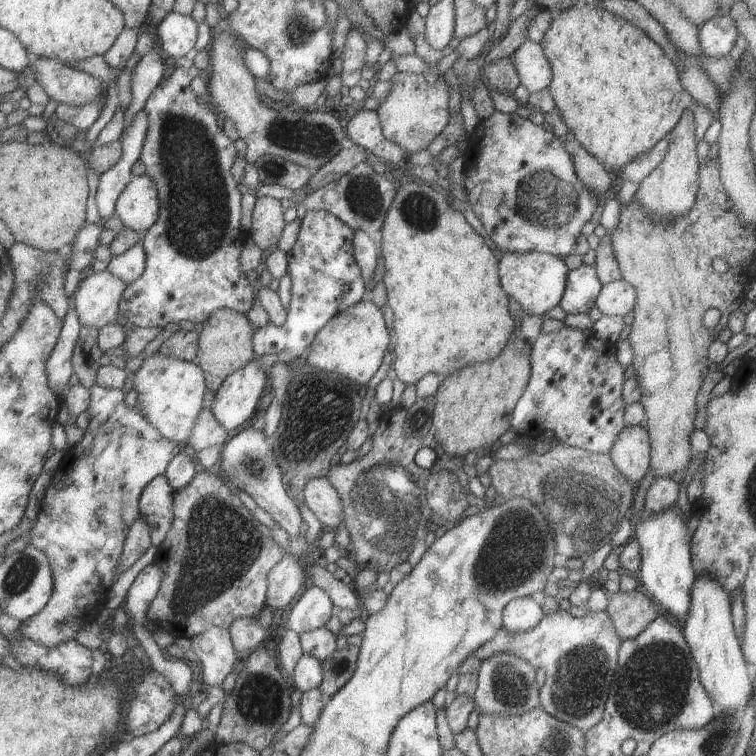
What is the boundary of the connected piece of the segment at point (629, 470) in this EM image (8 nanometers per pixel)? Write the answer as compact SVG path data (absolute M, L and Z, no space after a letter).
M625 427L609 454L616 469L634 486L651 468L651 445L646 428Z

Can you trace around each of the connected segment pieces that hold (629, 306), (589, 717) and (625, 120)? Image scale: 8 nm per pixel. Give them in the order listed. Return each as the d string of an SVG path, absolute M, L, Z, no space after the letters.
M621 279L603 286L596 298L595 306L602 315L617 315L623 318L633 312L636 298L633 286Z
M558 609L553 614L546 614L542 621L531 630L508 631L502 627L494 639L476 650L472 657L477 657L484 662L493 658L496 650L499 650L524 660L536 670L544 669L546 681L540 689L541 706L557 720L586 733L591 727L598 725L602 719L610 684L615 678L617 653L621 642L622 640L615 634L610 616L605 611L592 612L583 618L574 618L570 612Z
M579 2L578 4L572 4L572 6L562 10L554 15L550 28L546 30L544 38L541 40L541 45L544 47L546 58L549 59L553 69L553 82L549 86L550 92L553 96L554 102L558 107L560 116L564 119L564 122L568 125L568 128L572 130L574 136L578 139L578 142L594 155L608 170L620 172L630 160L646 154L652 146L654 146L661 138L664 138L668 133L678 124L682 113L692 108L692 104L696 104L694 97L684 90L682 83L680 82L679 72L672 60L666 56L666 52L662 50L662 46L658 46L644 30L640 30L638 26L634 26L632 22L622 20L620 16L608 12L606 9L598 8L598 6L590 6L586 2Z

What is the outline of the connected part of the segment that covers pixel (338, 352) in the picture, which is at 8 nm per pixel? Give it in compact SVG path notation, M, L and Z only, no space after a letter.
M363 301L346 313L341 313L330 321L318 334L317 342L311 347L308 368L338 372L350 378L360 387L367 387L384 364L384 358L392 344L393 331L388 328L384 310L374 302Z

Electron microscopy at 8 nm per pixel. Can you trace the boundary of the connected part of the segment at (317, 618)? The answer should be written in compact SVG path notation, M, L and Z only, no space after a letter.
M312 584L308 593L294 606L287 627L300 636L327 627L336 608L329 592Z

